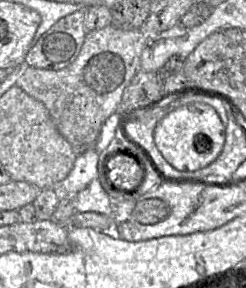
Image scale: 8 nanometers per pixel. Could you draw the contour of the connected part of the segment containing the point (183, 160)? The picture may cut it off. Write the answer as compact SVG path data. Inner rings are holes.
M189 102L166 115L154 130L154 142L161 157L175 170L193 172L200 170L220 155L226 137L221 116L210 105Z

